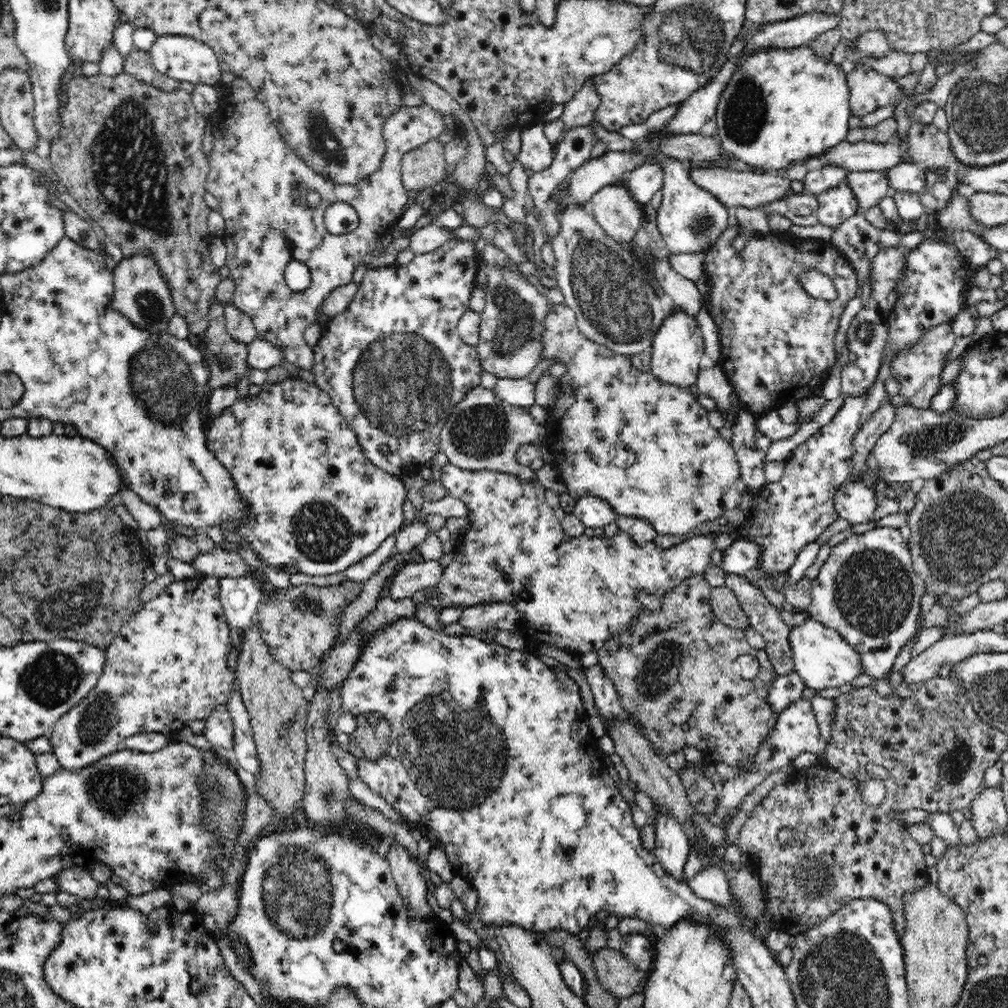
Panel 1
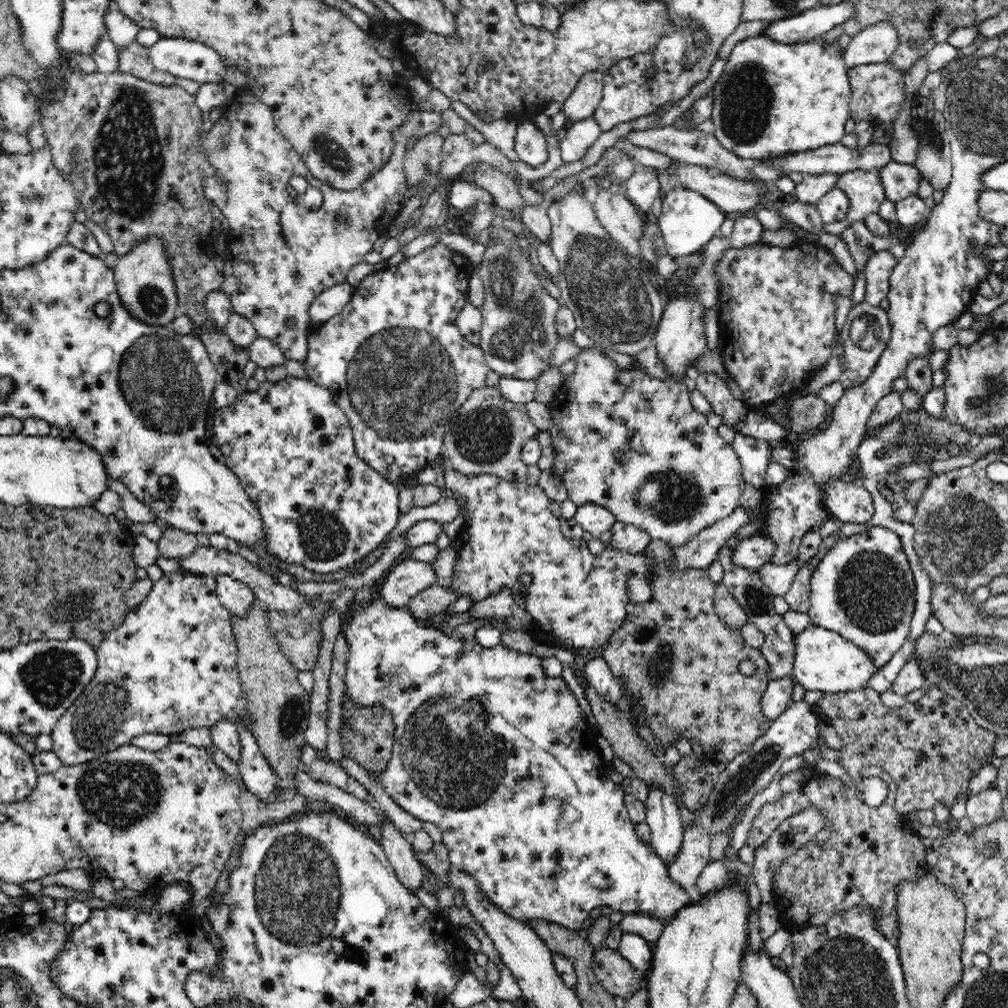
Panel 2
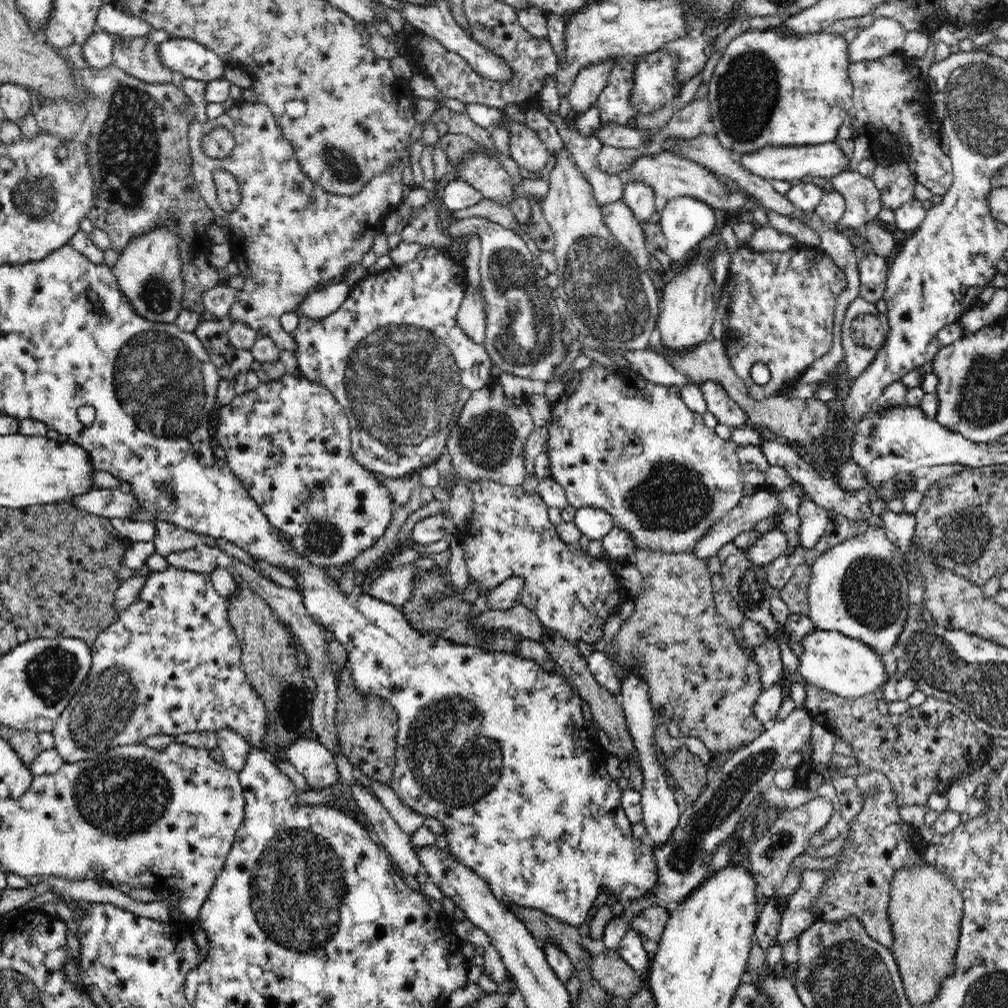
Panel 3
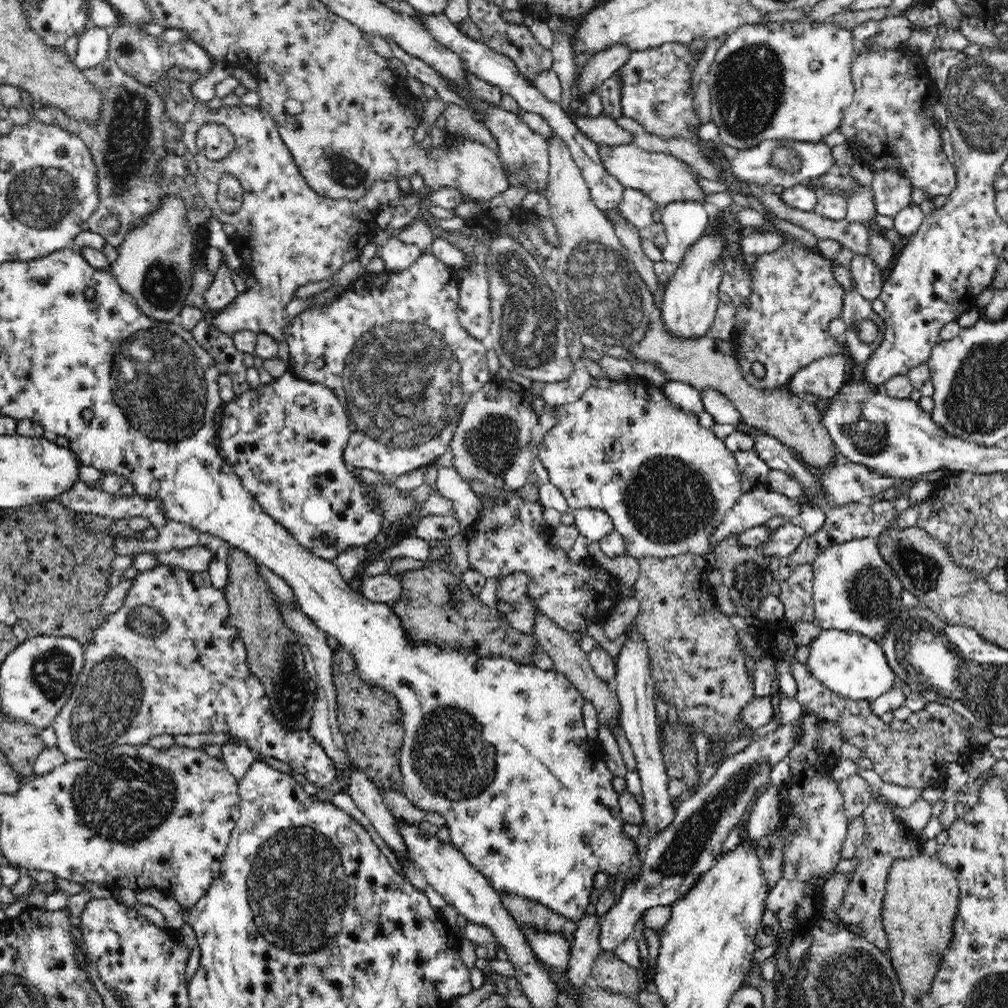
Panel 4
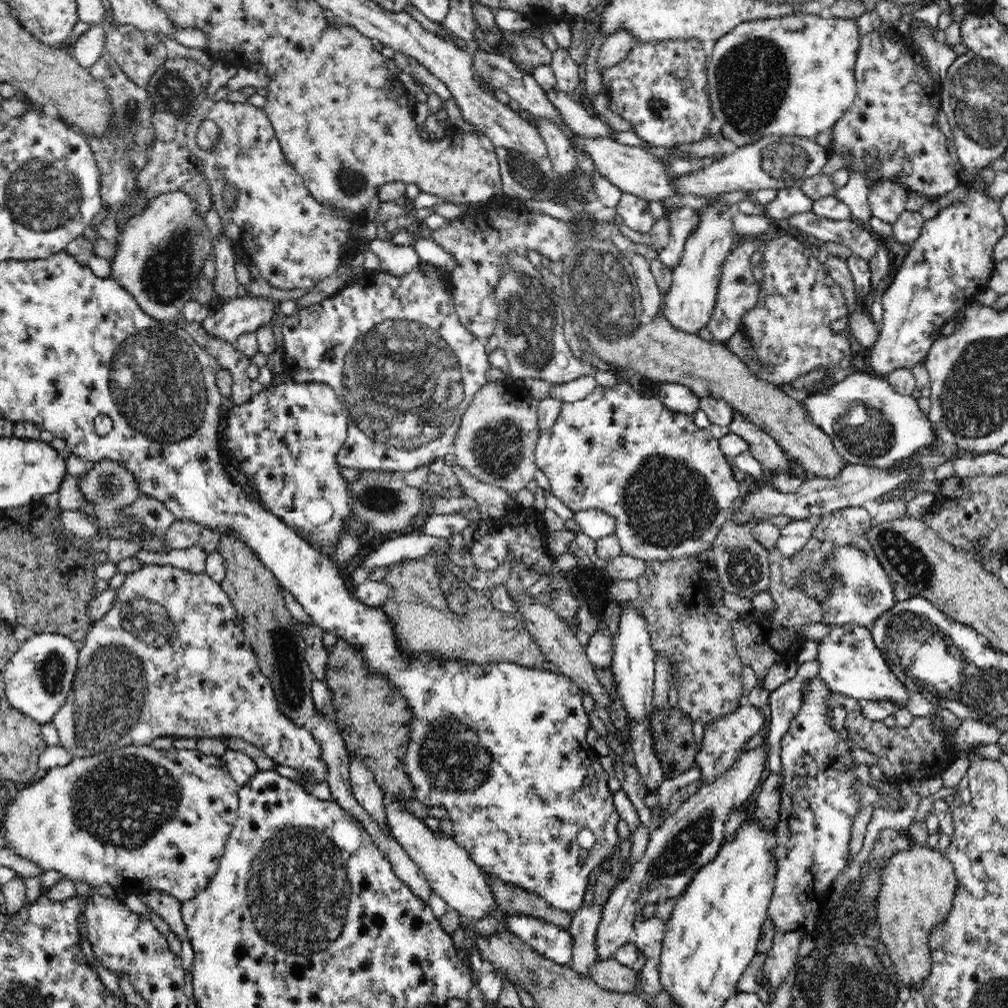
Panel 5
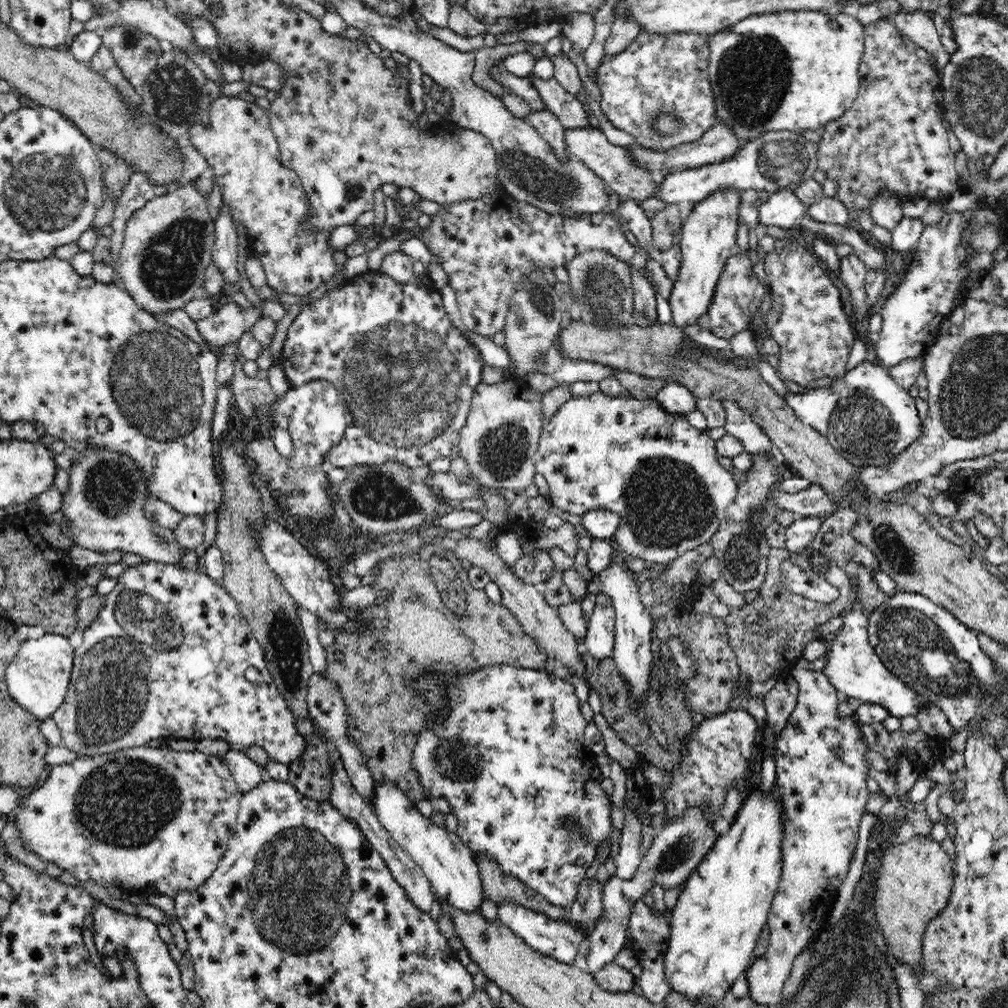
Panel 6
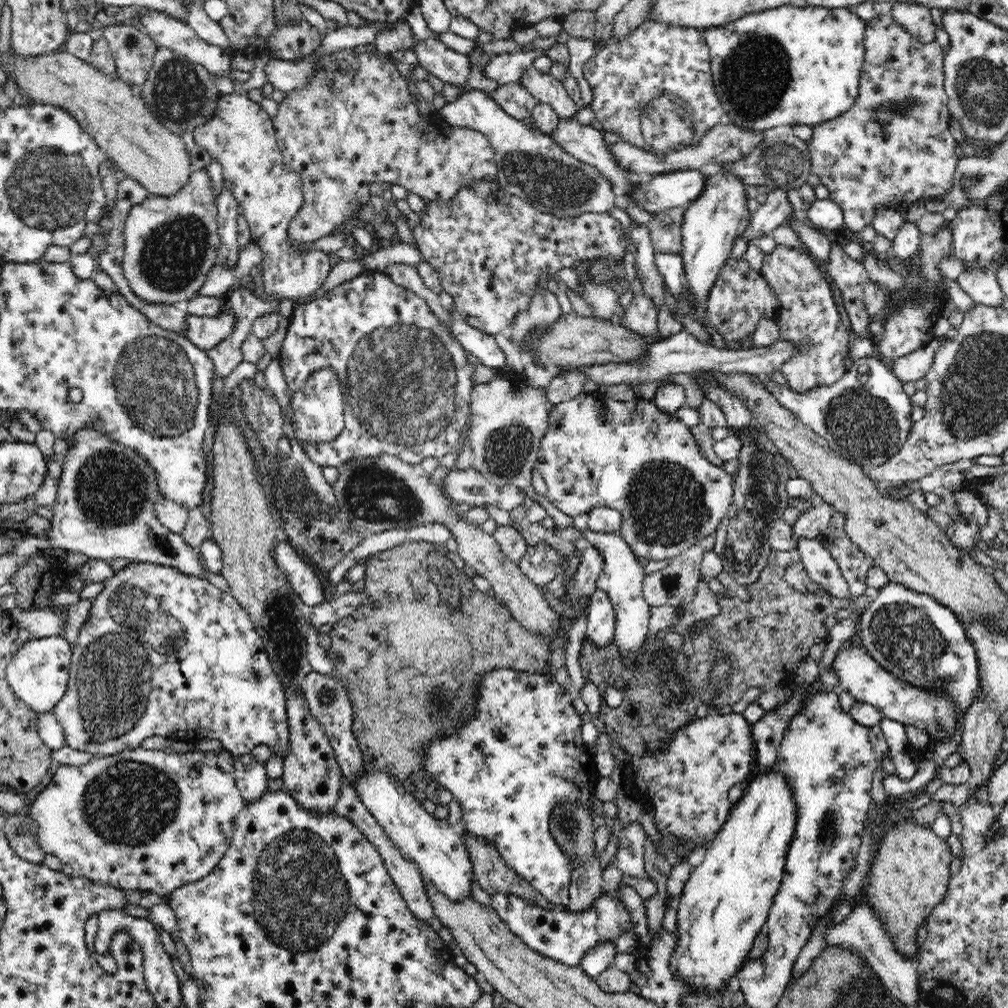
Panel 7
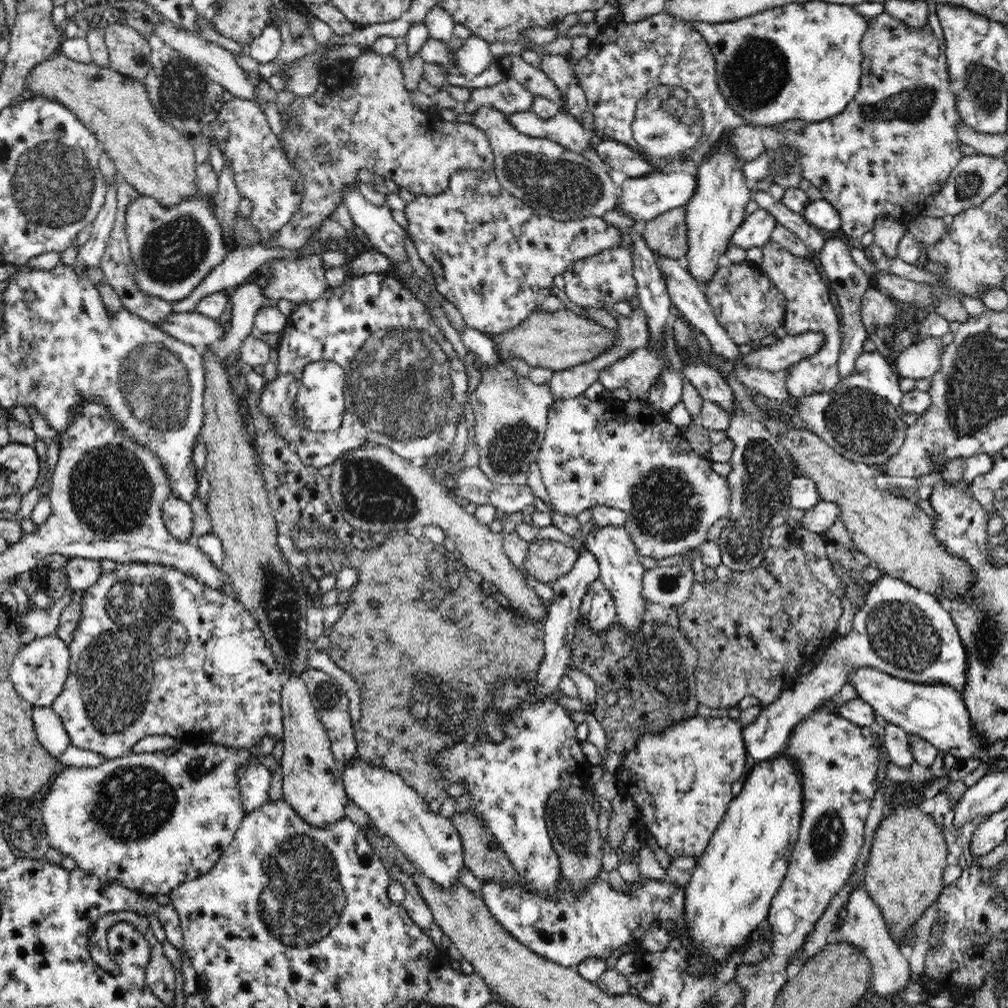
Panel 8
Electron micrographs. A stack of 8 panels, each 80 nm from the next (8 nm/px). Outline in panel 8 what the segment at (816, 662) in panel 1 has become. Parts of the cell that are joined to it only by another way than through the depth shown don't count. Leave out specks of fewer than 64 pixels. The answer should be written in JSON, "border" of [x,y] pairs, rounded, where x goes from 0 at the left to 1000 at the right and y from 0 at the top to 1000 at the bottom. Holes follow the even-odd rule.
{"border":[[[849,660],[838,669],[849,684],[852,694],[860,696],[880,716],[888,718],[902,728],[907,728],[926,738],[930,744],[942,747],[953,755],[962,757],[974,754],[973,742],[961,716],[957,690],[937,680],[915,680],[889,673],[860,660]]]}

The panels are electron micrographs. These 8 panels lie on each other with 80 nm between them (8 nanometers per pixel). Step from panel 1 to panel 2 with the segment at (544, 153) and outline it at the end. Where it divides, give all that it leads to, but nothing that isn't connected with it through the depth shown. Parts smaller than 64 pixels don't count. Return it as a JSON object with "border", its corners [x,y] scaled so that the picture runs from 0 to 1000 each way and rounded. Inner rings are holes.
{"border":[[[516,121],[511,133],[511,148],[515,159],[528,167],[534,167],[544,157],[542,138],[529,121]]]}

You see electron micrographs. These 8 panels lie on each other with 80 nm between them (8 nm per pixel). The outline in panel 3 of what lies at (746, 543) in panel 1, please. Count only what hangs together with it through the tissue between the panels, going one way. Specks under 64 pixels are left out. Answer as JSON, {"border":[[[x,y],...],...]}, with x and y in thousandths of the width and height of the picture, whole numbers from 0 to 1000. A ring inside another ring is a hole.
{"border":[[[766,525],[753,532],[751,538],[739,548],[741,554],[750,561],[762,561],[770,554],[777,552],[782,545],[780,529]]]}

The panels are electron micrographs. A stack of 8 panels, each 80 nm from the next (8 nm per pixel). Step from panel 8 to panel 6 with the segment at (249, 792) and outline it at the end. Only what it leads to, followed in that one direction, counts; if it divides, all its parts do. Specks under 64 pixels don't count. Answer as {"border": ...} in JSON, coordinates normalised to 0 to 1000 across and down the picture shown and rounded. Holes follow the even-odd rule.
{"border":[[[228,743],[221,751],[239,786],[246,785],[263,772],[260,761],[244,747]]]}

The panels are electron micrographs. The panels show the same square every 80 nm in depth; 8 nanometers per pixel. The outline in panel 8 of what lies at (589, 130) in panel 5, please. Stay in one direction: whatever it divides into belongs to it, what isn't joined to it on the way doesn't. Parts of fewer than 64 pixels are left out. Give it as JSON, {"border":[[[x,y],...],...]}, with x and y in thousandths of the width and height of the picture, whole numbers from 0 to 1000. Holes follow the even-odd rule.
{"border":[[[503,55],[506,59],[506,70],[508,70],[508,77],[511,77],[521,87],[523,87],[529,94],[542,96],[550,103],[554,104],[554,109],[557,111],[557,97],[555,87],[550,83],[548,78],[544,77],[544,73],[535,69],[526,63],[523,63],[517,55]]]}

